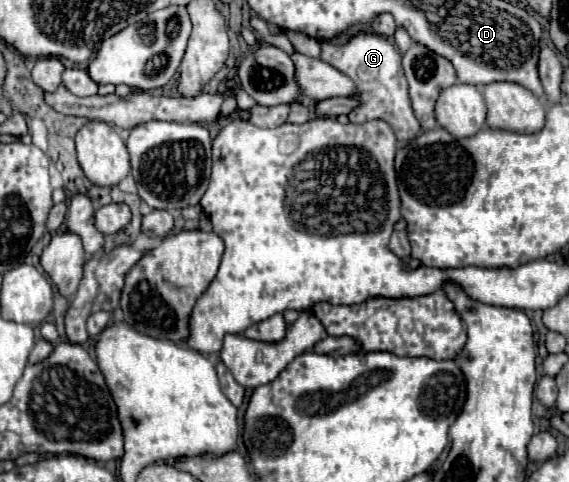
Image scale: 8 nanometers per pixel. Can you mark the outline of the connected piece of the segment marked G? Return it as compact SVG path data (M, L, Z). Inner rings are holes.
M357 32L345 44L323 42L319 58L331 64L333 68L337 68L339 72L347 74L355 82L357 94L353 94L351 98L357 100L359 106L349 112L351 122L367 122L375 118L385 120L393 128L397 140L401 142L413 140L421 132L419 122L415 120L415 114L411 110L411 102L407 94L407 80L401 66L401 52L387 38L379 34Z

